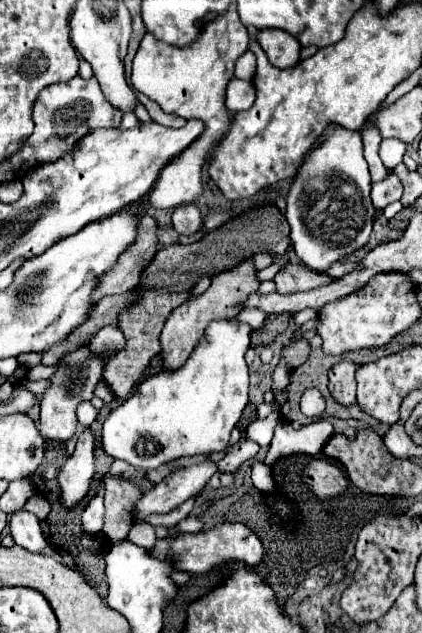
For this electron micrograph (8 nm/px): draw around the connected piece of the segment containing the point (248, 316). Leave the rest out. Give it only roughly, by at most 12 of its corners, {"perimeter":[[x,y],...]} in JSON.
{"perimeter":[[244,309],[234,317],[238,323],[248,323],[252,331],[264,325],[266,313]]}

